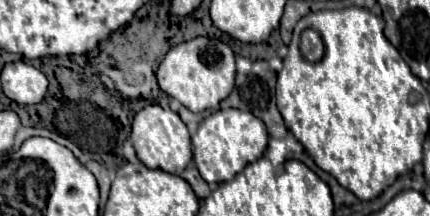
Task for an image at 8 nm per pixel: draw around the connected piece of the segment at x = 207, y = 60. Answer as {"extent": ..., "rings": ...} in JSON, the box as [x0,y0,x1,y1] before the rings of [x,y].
{"extent":[157,36,235,112],"rings":[[[205,36],[193,38],[167,52],[163,62],[159,64],[157,80],[159,80],[159,88],[167,96],[177,98],[191,112],[203,112],[203,110],[215,108],[219,106],[221,100],[225,100],[231,94],[235,86],[233,50],[219,40],[211,40]]]}

